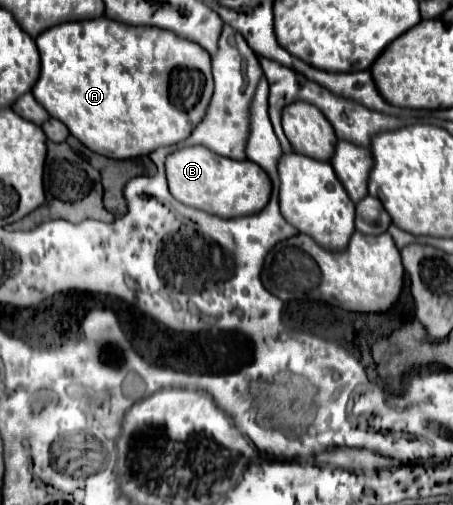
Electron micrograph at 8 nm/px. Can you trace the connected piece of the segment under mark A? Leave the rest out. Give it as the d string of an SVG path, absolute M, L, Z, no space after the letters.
M101 16L101 18L93 18L93 20L77 20L77 22L57 24L57 26L45 30L43 34L39 34L35 38L35 44L37 44L39 54L41 54L41 74L39 74L39 80L35 82L33 90L31 90L35 100L49 112L49 116L61 120L69 128L69 132L77 140L81 140L89 150L93 150L97 154L103 154L103 156L109 156L109 158L115 158L115 160L145 156L155 148L173 146L173 144L179 144L181 140L185 140L191 134L193 126L197 126L201 122L201 118L205 116L207 104L209 104L211 94L213 94L209 52L203 50L199 44L195 44L195 42L191 42L187 38L181 38L181 36L177 36L173 32L167 32L163 28L129 26L129 24L123 24L123 22L113 22L107 16Z

